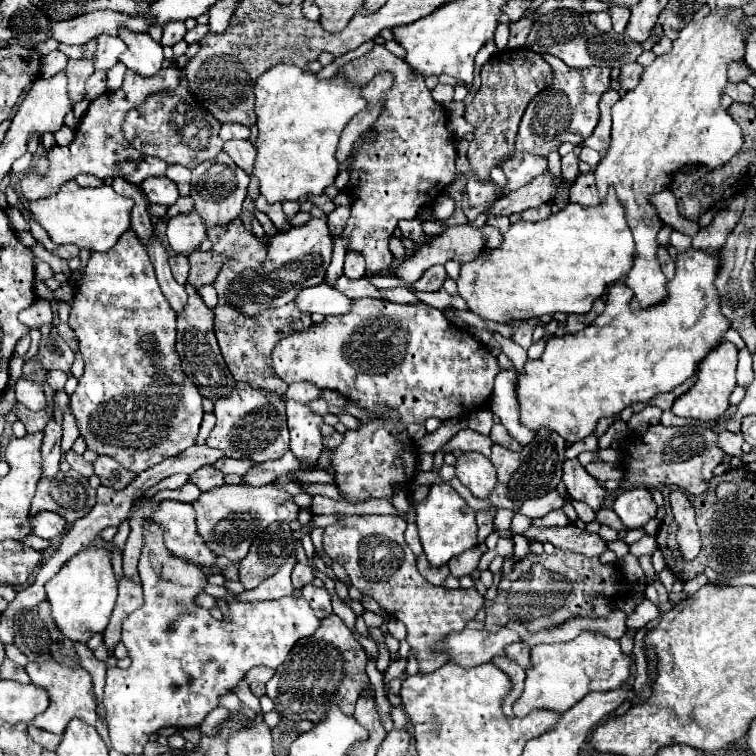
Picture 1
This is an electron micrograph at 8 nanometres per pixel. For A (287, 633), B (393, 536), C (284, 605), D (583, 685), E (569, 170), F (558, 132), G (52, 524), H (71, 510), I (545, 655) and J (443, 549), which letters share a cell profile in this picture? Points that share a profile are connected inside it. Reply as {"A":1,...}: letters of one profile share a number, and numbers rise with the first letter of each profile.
{"A":1,"B":2,"C":1,"D":3,"E":4,"F":5,"G":6,"H":7,"I":3,"J":8}

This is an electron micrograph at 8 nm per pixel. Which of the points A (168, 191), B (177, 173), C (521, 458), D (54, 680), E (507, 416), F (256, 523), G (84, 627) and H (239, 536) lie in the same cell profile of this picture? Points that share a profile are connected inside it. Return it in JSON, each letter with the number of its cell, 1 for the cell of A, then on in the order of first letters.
{"A":1,"B":2,"C":3,"D":4,"E":5,"F":6,"G":7,"H":6}

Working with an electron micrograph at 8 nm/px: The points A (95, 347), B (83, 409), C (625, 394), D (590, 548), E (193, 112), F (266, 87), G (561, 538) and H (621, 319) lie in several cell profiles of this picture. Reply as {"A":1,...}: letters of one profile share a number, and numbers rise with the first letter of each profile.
{"A":1,"B":1,"C":2,"D":3,"E":4,"F":5,"G":3,"H":2}

